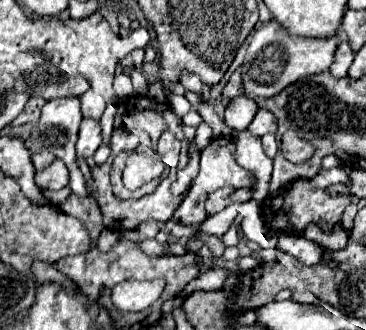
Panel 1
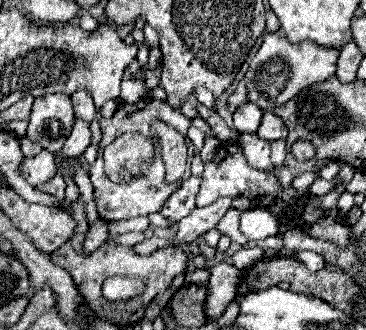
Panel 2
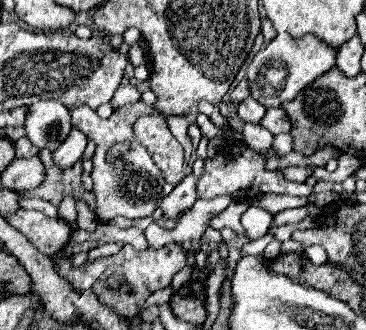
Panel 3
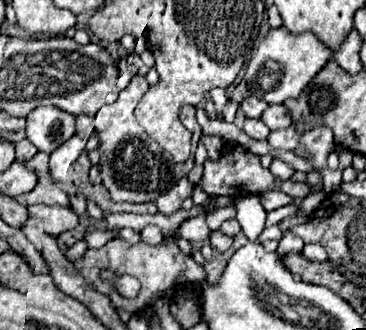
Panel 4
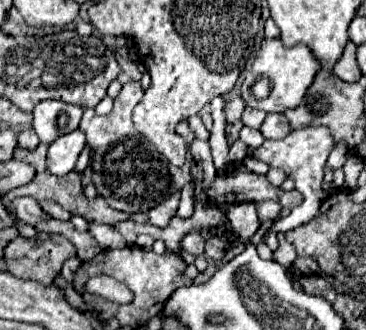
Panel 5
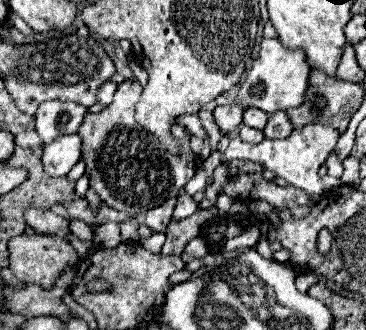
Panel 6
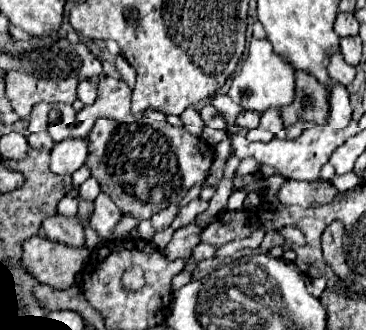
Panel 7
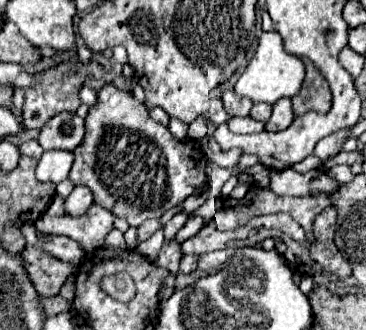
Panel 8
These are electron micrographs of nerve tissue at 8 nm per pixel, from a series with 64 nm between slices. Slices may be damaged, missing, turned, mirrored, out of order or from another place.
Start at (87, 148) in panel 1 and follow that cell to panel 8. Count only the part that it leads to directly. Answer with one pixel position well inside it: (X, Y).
(54, 167)

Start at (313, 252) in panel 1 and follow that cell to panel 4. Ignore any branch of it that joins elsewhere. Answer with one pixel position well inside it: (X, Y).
(316, 253)

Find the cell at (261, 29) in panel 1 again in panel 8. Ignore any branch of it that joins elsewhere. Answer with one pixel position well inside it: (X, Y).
(273, 73)

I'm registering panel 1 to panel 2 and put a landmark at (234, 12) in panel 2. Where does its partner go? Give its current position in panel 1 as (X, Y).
(226, 6)

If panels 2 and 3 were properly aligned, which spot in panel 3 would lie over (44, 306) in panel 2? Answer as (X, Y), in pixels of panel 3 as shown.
(40, 312)

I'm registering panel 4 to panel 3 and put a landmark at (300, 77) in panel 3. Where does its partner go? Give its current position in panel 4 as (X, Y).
(300, 74)

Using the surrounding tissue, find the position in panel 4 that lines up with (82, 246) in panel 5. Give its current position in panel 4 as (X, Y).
(86, 237)

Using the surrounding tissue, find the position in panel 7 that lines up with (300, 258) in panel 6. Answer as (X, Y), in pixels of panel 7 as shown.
(310, 258)

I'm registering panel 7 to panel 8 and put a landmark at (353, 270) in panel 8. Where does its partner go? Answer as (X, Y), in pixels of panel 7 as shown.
(363, 279)

